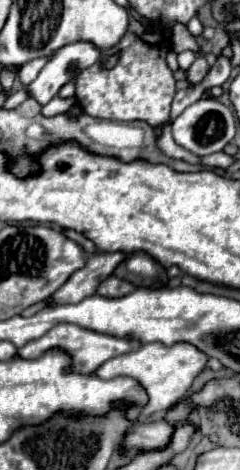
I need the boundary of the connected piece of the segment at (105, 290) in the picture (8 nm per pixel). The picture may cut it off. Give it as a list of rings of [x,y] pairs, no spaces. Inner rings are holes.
[[[108,276],[96,290],[96,294],[100,296],[106,296],[106,298],[120,298],[120,296],[126,296],[134,290],[134,284],[126,282],[126,280],[120,280],[116,276]]]

